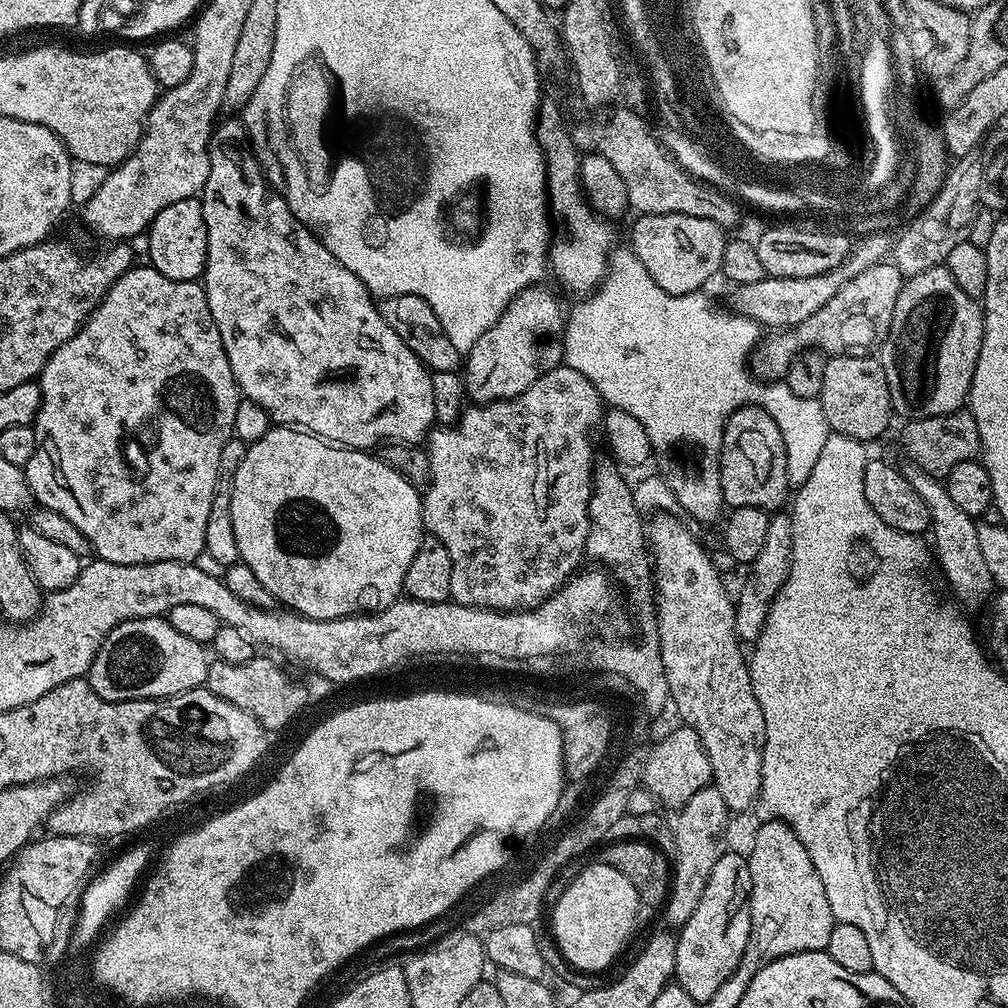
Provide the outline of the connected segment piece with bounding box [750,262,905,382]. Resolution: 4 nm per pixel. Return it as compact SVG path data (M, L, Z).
M881 262L862 270L858 278L850 278L850 282L846 282L846 286L842 286L842 290L838 290L838 294L834 294L834 298L830 298L830 302L826 302L822 310L810 314L806 322L765 335L757 344L756 351L752 353L750 361L752 375L765 382L779 381L787 374L790 362L794 362L794 358L805 350L815 350L834 357L854 356L875 349L884 343L884 337L888 335L890 322L894 318L894 306L898 302L898 294L902 290L904 281L905 277L901 276L898 266L891 262Z

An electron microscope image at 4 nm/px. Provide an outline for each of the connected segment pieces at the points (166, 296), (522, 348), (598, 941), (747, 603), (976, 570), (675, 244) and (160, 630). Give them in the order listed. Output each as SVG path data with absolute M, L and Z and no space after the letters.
M133 266L129 268L126 274L122 274L122 278L118 278L112 283L110 290L102 298L102 302L89 314L88 321L80 325L80 329L65 344L58 346L58 350L54 350L54 354L48 359L44 369L40 371L38 383L42 394L42 402L34 425L36 430L36 449L34 450L34 458L30 458L30 462L23 467L24 477L28 479L33 501L41 508L58 510L58 514L62 514L62 518L74 522L74 526L78 526L78 530L82 530L82 534L88 539L89 549L99 559L106 562L114 562L115 564L149 564L150 562L162 562L163 560L195 561L196 557L204 551L206 521L210 519L210 502L214 502L214 486L218 478L218 462L222 458L222 446L226 446L226 442L233 439L234 414L238 410L238 402L242 398L240 389L236 387L234 374L230 370L230 362L226 358L226 350L222 346L222 334L218 334L218 326L210 314L210 306L204 293L203 283L194 280L166 278L166 274L162 274L151 266L145 266L145 268Z
M533 286L519 292L510 306L506 306L502 318L466 353L462 379L469 401L493 404L495 400L509 400L525 392L543 372L561 367L566 308L544 287Z
M607 862L607 864L592 864L589 868L584 868L568 885L564 888L564 893L556 900L556 909L552 912L552 932L556 935L554 944L559 948L559 954L572 966L572 968L579 970L582 973L603 973L603 968L608 968L616 960L616 955L624 948L624 943L632 936L632 928L637 927L636 915L639 908L639 894L636 892L636 885L632 884L625 874L619 873L615 869L614 863Z
M784 512L775 513L768 521L765 545L754 563L748 566L748 576L744 582L742 592L737 593L735 599L735 630L741 641L754 642L765 626L765 620L769 616L769 608L778 590L785 584L789 576L789 568L792 565L793 554L793 526L791 517Z
M911 462L905 463L905 465L903 465L902 471L906 482L910 482L910 486L914 486L914 490L918 490L922 502L926 502L926 506L930 510L932 519L930 544L934 549L934 560L935 563L936 560L940 563L940 568L944 571L944 576L948 579L953 594L968 608L976 608L979 604L984 603L987 605L990 593L994 588L994 581L986 566L986 558L982 558L982 546L978 546L977 521L950 499L950 494L937 477L926 474L918 465Z
M640 214L635 218L637 220L632 224L632 241L630 241L631 250L638 258L638 262L642 262L642 266L646 266L646 271L650 274L650 278L654 278L654 282L658 282L658 286L662 286L662 290L666 290L675 296L678 294L698 292L705 287L704 283L706 283L712 275L717 275L717 273L720 272L720 267L722 266L722 254L726 250L728 240L726 239L725 229L720 228L714 222L710 222L706 218L694 218L693 216L684 216L680 214L650 214L649 216Z
M164 616L134 618L106 634L86 679L107 700L163 700L165 696L205 687L209 663L205 645L178 634Z

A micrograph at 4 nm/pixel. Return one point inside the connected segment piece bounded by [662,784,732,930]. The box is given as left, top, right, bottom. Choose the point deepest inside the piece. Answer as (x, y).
(700, 832)

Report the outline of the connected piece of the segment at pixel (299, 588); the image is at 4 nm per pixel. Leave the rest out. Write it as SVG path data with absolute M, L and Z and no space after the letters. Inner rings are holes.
M273 426L261 440L248 445L248 452L240 459L240 465L234 474L232 517L234 534L238 537L240 560L250 566L254 574L258 574L258 582L262 582L262 586L266 586L266 590L270 590L272 597L279 603L281 600L285 609L299 612L312 620L337 620L343 616L371 614L381 608L389 608L394 601L401 599L406 570L410 570L410 562L414 554L418 554L422 539L422 496L405 476L398 474L371 451L329 444L319 436L291 426Z

